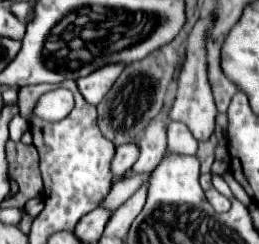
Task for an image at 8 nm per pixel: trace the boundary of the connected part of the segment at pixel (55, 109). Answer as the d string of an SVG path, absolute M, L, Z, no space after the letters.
M59 88L59 90L47 92L41 96L41 100L35 106L35 114L43 120L59 122L61 118L65 118L73 110L73 106L75 106L75 100L73 100L71 90Z

